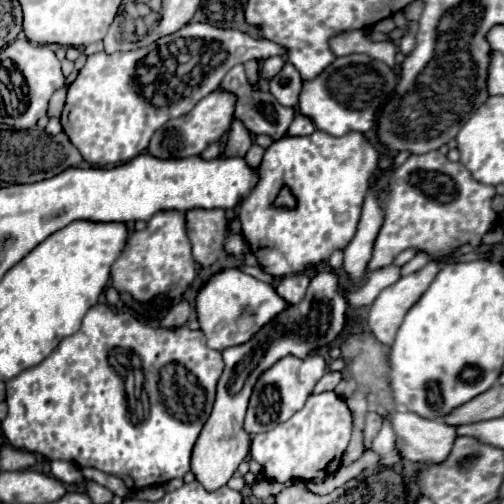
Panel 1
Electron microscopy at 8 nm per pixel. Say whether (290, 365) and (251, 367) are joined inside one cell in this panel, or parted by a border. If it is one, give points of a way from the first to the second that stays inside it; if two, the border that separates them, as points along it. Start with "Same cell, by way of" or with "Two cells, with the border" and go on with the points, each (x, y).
Two cells, with the border (251, 437), (244, 430), (243, 425), (254, 384), (258, 381), (260, 374), (271, 368), (280, 358), (284, 358), (288, 354), (304, 359), (315, 352)

